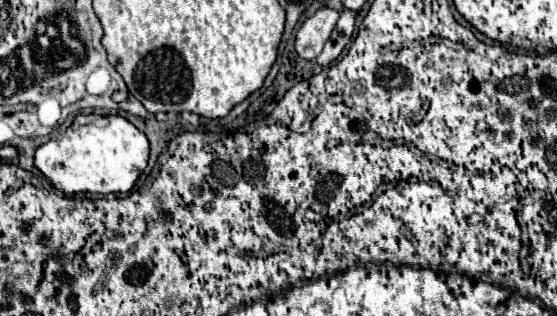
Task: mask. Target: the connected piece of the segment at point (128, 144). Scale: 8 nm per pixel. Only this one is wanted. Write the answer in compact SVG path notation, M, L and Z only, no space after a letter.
M78 115L56 139L36 149L36 167L52 185L66 193L128 193L148 165L148 139L120 115Z

